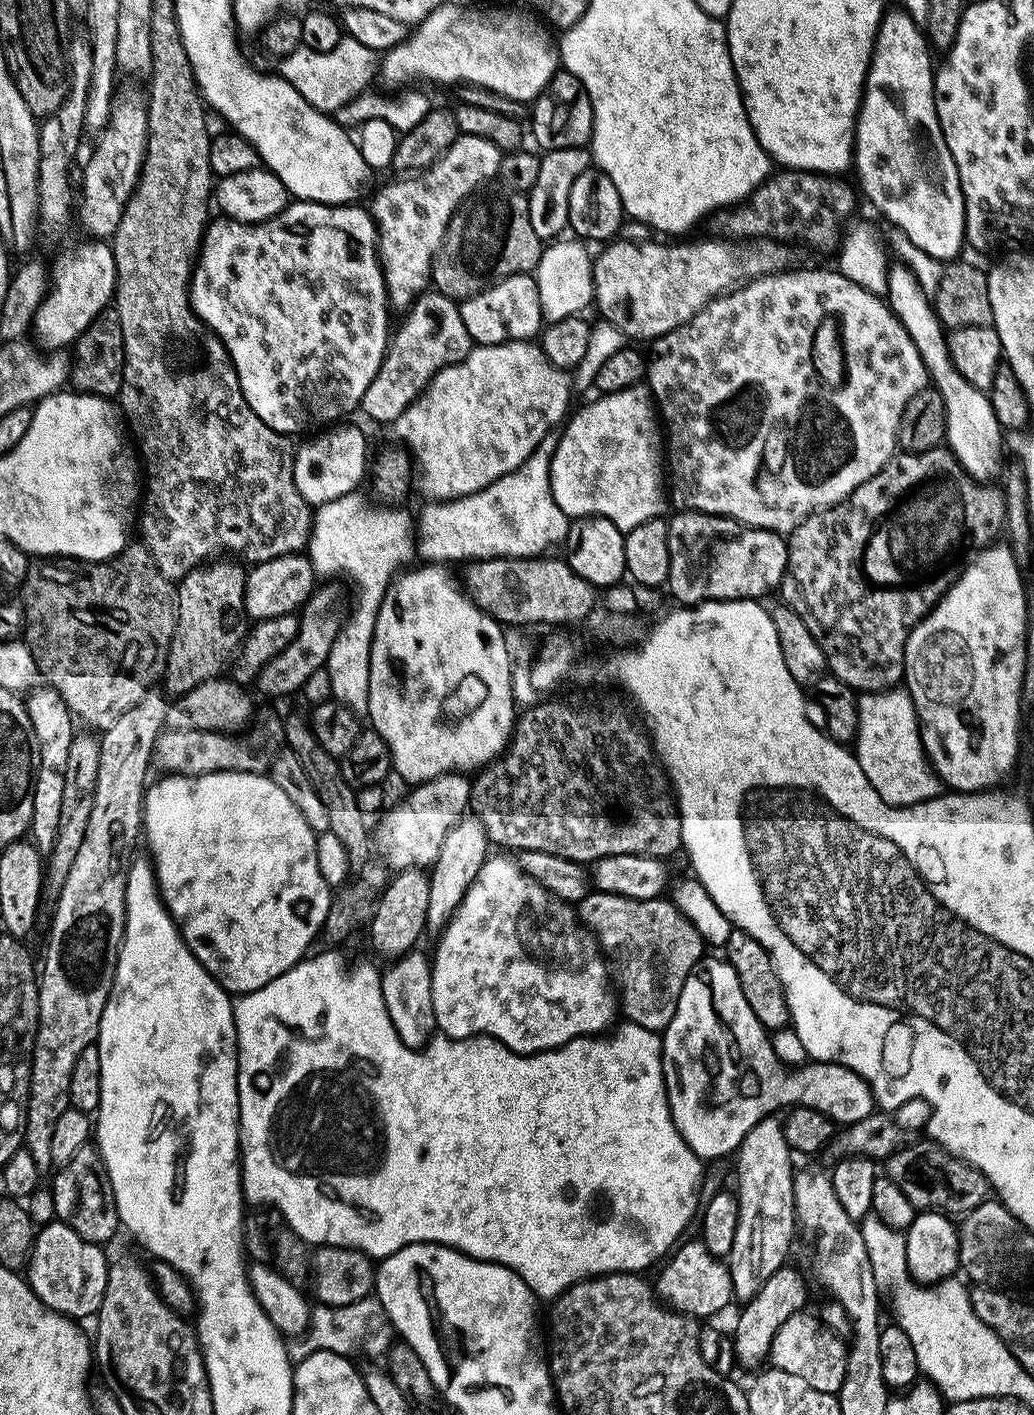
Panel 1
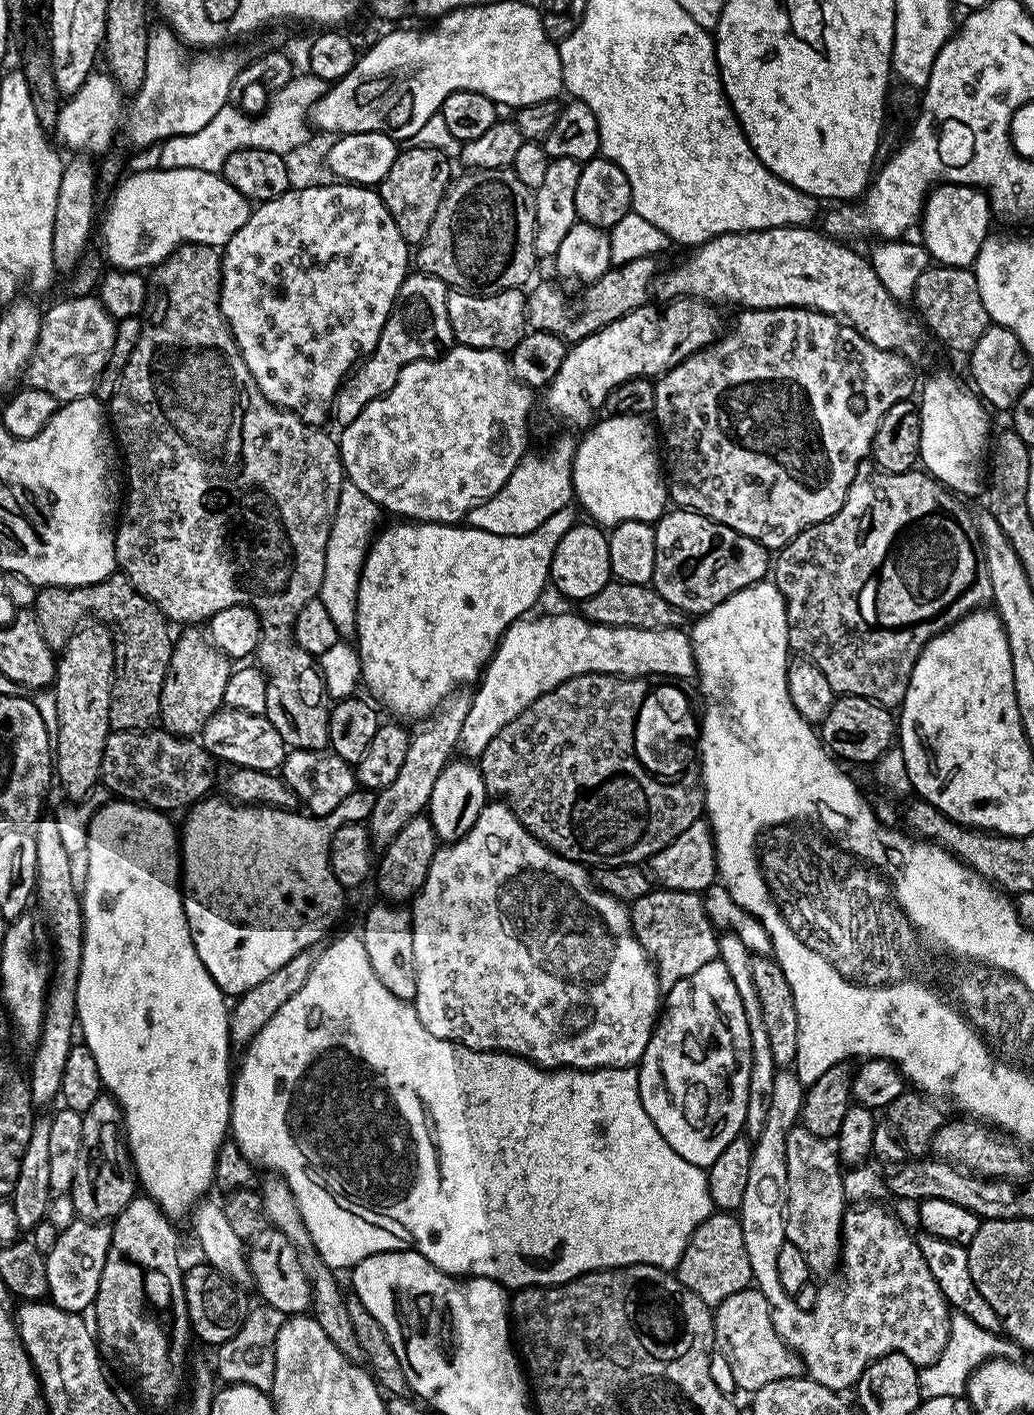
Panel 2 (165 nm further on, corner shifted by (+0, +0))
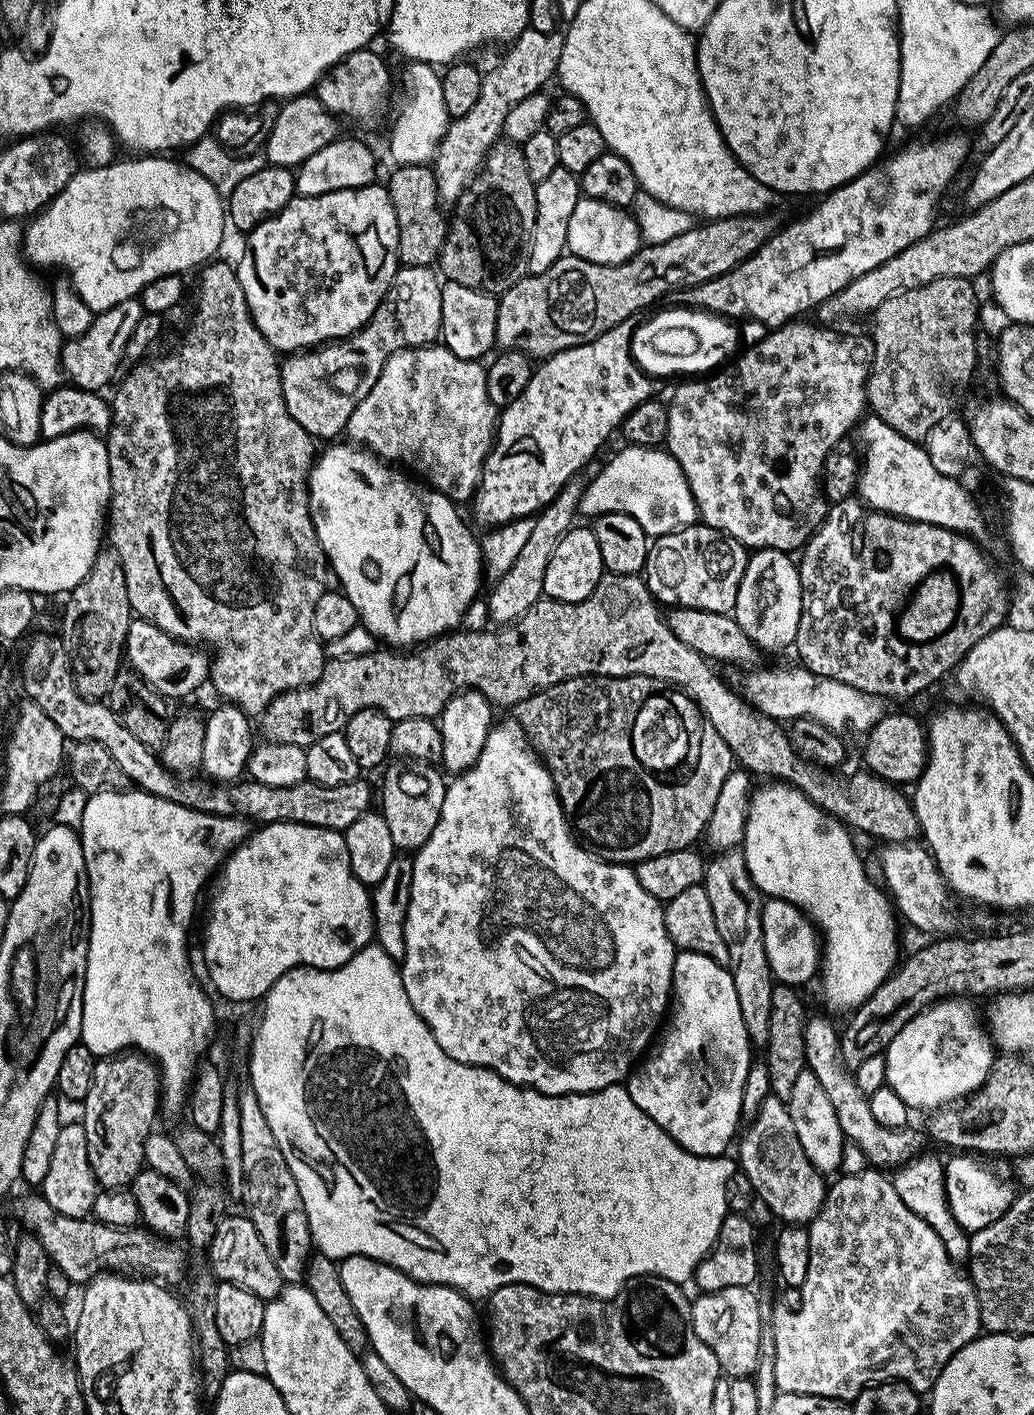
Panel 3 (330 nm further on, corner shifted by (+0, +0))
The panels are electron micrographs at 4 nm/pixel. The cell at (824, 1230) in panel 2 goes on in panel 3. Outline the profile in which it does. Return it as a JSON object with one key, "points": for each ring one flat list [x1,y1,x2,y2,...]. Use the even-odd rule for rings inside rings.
{"points":[[774,1095,767,1096,757,1117,743,1129,739,1144,739,1171,741,1168,745,1178,756,1187,761,1202,778,1219,784,1220,780,1222,785,1225,811,1224,824,1208,826,1176,812,1165,810,1158,806,1156,806,1150,802,1150,802,1142,798,1142,794,1118,790,1118,787,1103]]}

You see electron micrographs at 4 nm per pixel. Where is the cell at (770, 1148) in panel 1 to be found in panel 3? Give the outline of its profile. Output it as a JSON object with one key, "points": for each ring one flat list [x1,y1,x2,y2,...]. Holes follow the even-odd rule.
{"points":[[743,851,721,852,712,859,707,861,704,869,703,886,706,894,710,894,714,922,718,925,718,931,722,933,722,939,726,941,726,950,730,950,730,971,734,978,734,990,738,990,738,1006,742,1009,742,1022,746,1026,746,1034,753,1045,764,1046,770,1038,770,994,774,983,770,962,766,958,766,942,762,938,762,910,765,897,754,878,750,876]]}

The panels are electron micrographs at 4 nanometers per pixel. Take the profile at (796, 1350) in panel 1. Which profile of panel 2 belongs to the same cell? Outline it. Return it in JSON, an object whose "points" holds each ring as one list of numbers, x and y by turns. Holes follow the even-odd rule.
{"points":[[754,1286,738,1290,738,1294,730,1294,714,1308,716,1322,716,1348,730,1362,730,1370,734,1374,734,1382,741,1393,755,1394,762,1386,775,1380,791,1380,799,1377,804,1372,804,1361,789,1348,785,1340,777,1332,777,1321,770,1318,766,1298]]}

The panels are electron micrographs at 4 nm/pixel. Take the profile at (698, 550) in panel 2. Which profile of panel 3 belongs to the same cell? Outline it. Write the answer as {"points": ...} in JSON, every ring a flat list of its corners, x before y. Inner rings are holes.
{"points":[[697,522,689,528,679,528,677,532,655,537,648,550,643,575,652,595,661,605,731,613,736,607,738,586,749,555,749,549,733,536]]}

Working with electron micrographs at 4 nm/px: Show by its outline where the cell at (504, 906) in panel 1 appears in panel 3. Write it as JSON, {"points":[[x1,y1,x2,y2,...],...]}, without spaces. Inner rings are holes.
{"points":[[512,718,499,724,500,721,489,728,486,746,482,746,482,754,478,754,478,762,474,762,474,766,470,766,467,772,459,773,453,779,456,781,451,781,448,784,446,798,442,802,442,814,438,818,438,826,434,826,434,834,430,834,428,841,414,853,412,862,414,882,410,886,410,906,406,910,406,954,403,960,399,961,402,986,406,990,406,998,410,998,410,1006,414,1006,414,1010,422,1018,422,1022,426,1022,426,1026,434,1034,438,1046,442,1046,442,1050,446,1050,446,1054,450,1054,450,1058,463,1064,473,1064,475,1068,488,1068,491,1072,498,1073,502,1079,509,1080,520,1088,532,1088,535,1092,546,1093,547,1096,571,1096,574,1092,597,1092,603,1088,609,1088,611,1084,621,1083,633,1071,637,1061,649,1051,649,1049,647,1050,648,1043,651,1042,652,1035,655,1034,656,1027,660,1024,660,1019,662,1019,662,1024,670,1008,672,967,676,961,678,949,672,943,670,934,666,930,664,904,654,899,650,894,646,894,646,890,642,890,642,882,638,882,635,871,629,865,612,864,609,860,601,860,595,852,589,850,577,839,568,823,568,817,564,815,564,808,560,805,560,798,556,793,552,776,543,760,532,751,528,735,522,730,522,726]]}

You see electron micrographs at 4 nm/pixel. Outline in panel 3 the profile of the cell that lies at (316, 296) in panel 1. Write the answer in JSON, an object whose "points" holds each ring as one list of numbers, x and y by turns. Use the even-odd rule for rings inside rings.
{"points":[[380,182,350,190,334,190,330,194,321,196,297,194,277,216,272,216,266,222,259,224,254,231,247,233,246,240,248,240,248,249,241,254,240,264,235,265,238,282,242,282,242,294,246,294,246,306,254,318,254,326,258,326,262,338,270,342,270,346,277,354,295,354,319,348,329,342,345,340,346,337,359,332,361,328,368,325,374,310,378,310,378,306,384,300,384,295,388,292,388,287,396,277,397,268,401,267,398,254,398,218,394,214,394,206,390,202,388,189]]}

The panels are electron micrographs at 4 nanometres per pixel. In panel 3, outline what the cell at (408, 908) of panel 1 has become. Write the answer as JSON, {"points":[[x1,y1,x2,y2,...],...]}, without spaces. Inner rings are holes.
{"points":[[415,762,392,763,387,765,384,785,378,788,378,800,384,803,382,814,386,818,386,826,390,826,394,846,401,853,414,854,428,841,430,834,434,834,434,826,438,826,448,784,439,767]]}

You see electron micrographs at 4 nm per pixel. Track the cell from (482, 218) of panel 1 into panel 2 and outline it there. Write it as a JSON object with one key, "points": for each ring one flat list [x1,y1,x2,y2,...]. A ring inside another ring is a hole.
{"points":[[511,167,506,168,474,168,463,173,465,176,457,175,452,183,448,185,448,193,442,198,438,206,438,214,434,214,434,222,430,222,430,230,426,230,426,238,419,244,414,252,414,264,419,271,425,272,448,285,449,289,473,294,491,294,494,292,505,292,511,288,523,289,524,283,532,276,536,268,538,257,536,255,536,197,533,189,522,186,518,178,513,174]]}

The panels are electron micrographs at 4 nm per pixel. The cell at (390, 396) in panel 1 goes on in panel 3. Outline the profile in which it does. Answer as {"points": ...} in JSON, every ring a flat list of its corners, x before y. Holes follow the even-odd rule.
{"points":[[399,267,370,322,345,340,289,355,280,366,280,385,290,418,314,438,331,441,345,431,350,414,374,390,382,366,401,348,432,346,441,339,442,280,431,267]]}

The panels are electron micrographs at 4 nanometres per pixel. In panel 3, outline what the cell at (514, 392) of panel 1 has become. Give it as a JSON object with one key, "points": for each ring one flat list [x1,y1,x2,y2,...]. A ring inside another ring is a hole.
{"points":[[443,346,401,348,399,352,390,357,386,366,382,366,382,374,378,374,378,382,374,382,374,390,370,390,370,394,366,394,366,398,362,398,362,402,358,402,354,414,350,414,346,436,351,443,361,448,367,448,374,455,379,456,381,460,391,462,396,466,403,466,409,473,415,474,421,481,428,483,430,487,446,494,453,502,461,502,460,500,468,502,476,495,476,488,480,485,484,460,488,456,488,451,492,448,497,423,498,409,495,404,490,402,490,398,486,394,486,368,480,360,463,360]]}

